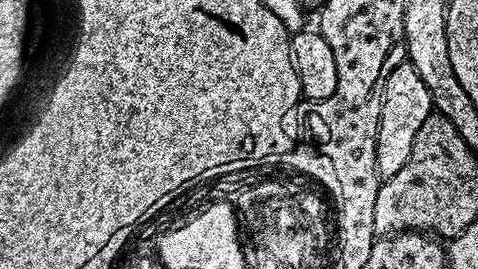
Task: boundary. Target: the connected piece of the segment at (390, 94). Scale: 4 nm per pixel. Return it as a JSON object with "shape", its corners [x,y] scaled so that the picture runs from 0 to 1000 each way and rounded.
{"shape":[[[856,230],[831,242],[831,257],[814,271],[801,335],[801,387],[787,517],[787,628],[795,669],[822,658],[822,643],[833,643],[839,613],[856,599],[864,524],[881,483],[881,465],[889,465],[902,424],[906,424],[902,349],[897,331],[889,331],[889,301],[881,301],[881,271],[872,271],[872,257],[864,257],[864,242]]]}

